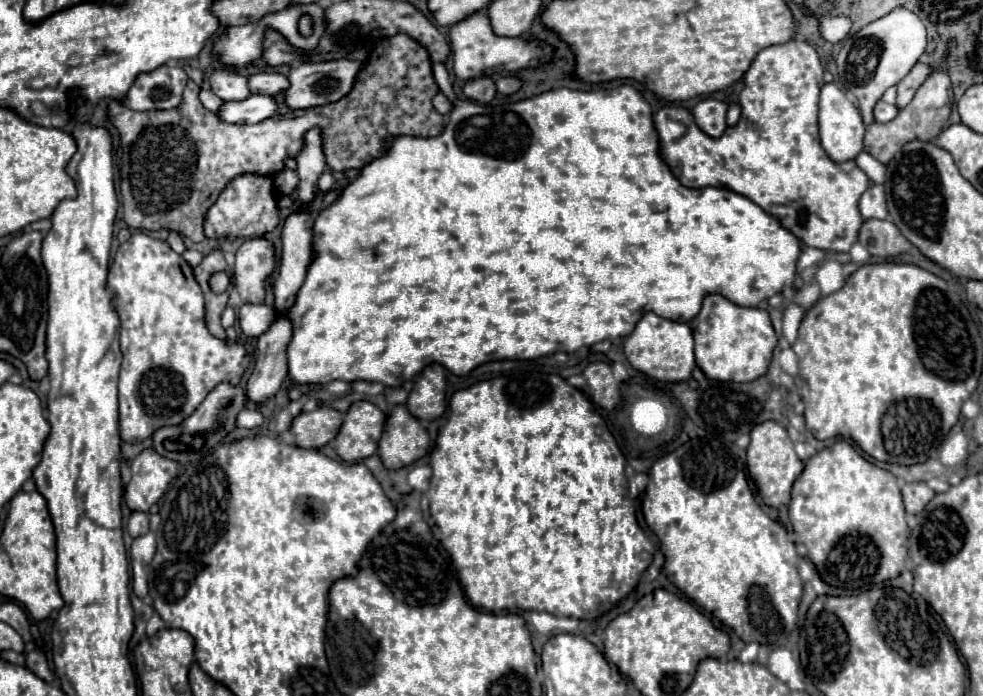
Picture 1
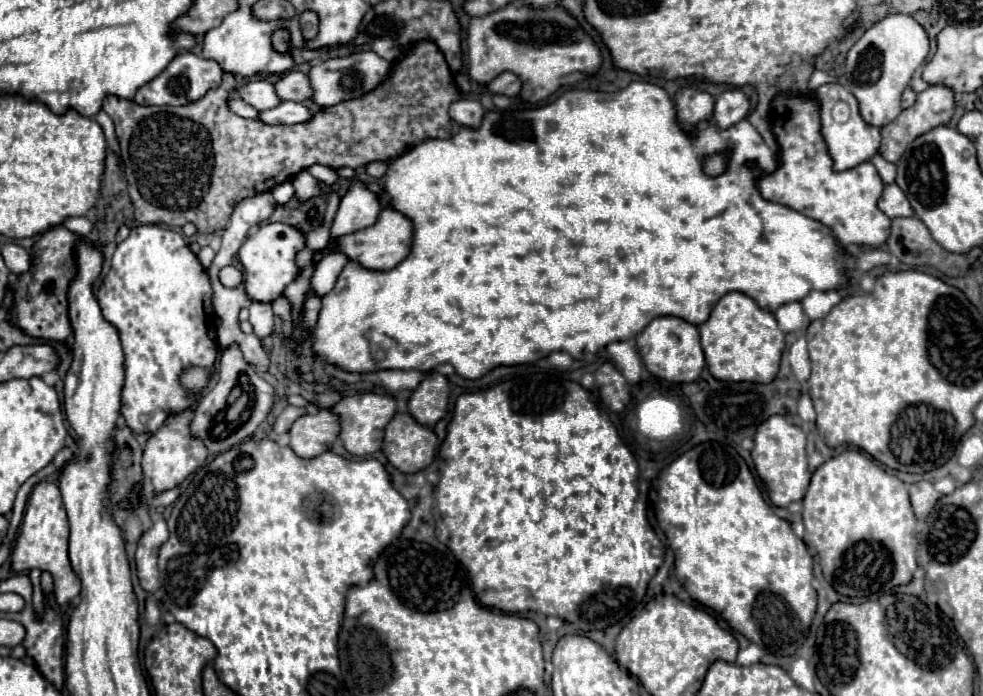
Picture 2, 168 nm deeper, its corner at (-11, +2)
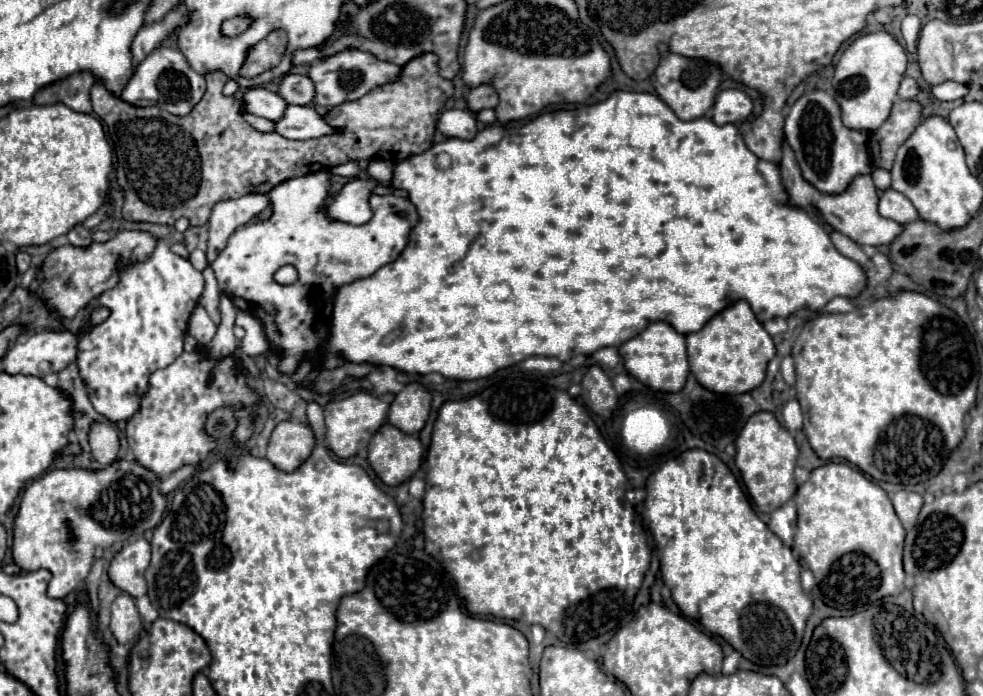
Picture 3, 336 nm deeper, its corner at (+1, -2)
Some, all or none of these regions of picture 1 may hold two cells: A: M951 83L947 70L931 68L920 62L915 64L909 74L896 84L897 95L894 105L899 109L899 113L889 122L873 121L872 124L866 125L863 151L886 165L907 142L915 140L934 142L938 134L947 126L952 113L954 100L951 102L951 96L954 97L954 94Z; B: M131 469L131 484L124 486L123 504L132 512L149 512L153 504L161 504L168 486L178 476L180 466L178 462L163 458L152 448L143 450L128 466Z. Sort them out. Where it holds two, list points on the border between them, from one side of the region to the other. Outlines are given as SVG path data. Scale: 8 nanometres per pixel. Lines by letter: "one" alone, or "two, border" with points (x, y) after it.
A: two, border (932, 68), (914, 93), (910, 102), (899, 109)
B: one

